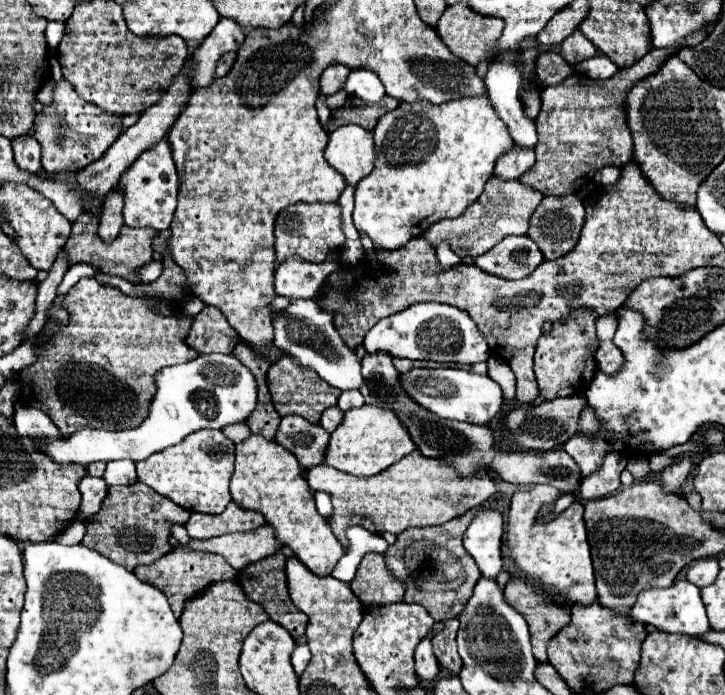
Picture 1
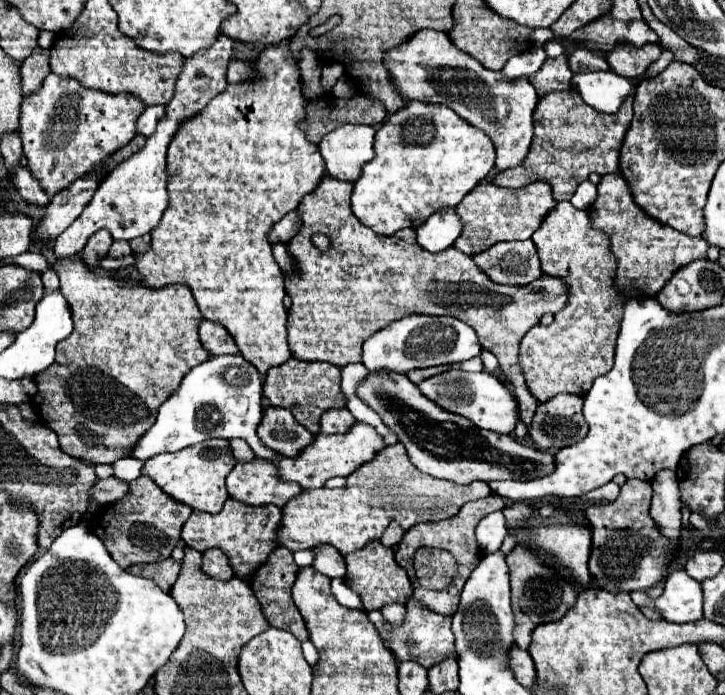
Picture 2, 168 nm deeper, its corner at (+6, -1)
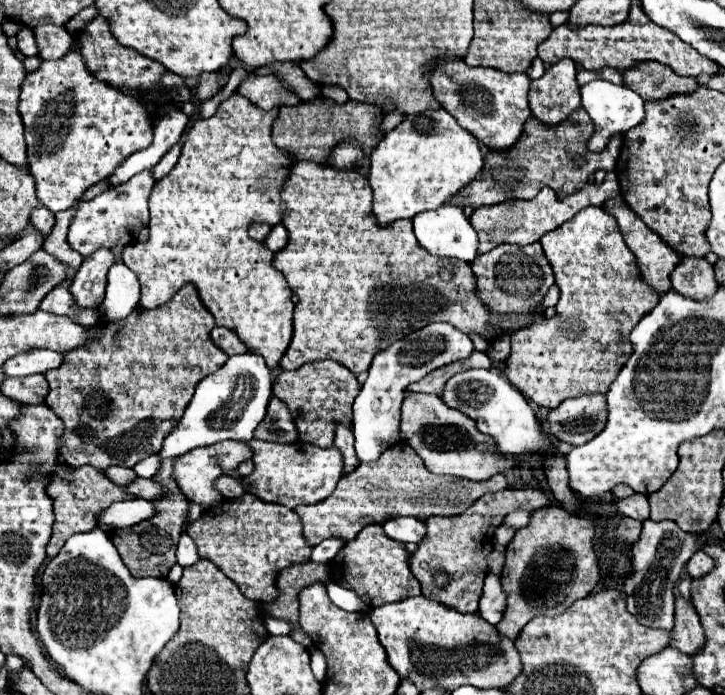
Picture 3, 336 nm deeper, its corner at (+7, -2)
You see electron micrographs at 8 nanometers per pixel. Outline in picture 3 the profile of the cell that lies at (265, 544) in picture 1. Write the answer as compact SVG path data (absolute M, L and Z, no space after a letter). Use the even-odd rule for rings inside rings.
M400 441L384 451L376 461L360 463L352 475L344 475L328 499L312 507L296 507L296 513L304 523L304 537L310 545L316 545L332 535L340 535L340 539L344 541L354 539L356 533L362 529L356 527L360 519L384 523L400 515L412 515L422 521L426 521L430 515L458 515L462 513L460 507L470 507L482 495L498 493L504 489L508 489L504 473L498 473L488 481L478 483L452 475L434 475L426 469L418 453L408 447L408 443ZM432 495L436 499L432 499ZM432 505L436 505L436 509Z

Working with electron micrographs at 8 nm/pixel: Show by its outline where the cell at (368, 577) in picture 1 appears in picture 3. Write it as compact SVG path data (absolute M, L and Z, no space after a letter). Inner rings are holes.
M374 523L366 525L352 541L344 545L344 551L340 551L332 567L336 571L336 581L340 585L354 589L366 605L376 607L420 595L420 583L412 575L408 561L410 553L406 551L406 545L386 537L382 525Z

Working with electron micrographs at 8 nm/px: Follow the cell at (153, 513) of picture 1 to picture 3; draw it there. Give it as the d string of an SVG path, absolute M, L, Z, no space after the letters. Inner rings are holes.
M162 459L160 471L154 477L158 483L164 483L164 489L166 489L164 499L152 501L158 515L148 519L148 521L142 521L138 525L134 525L134 527L112 529L110 531L112 543L116 545L120 557L124 559L126 567L130 569L130 573L134 577L166 579L170 569L176 565L176 545L178 545L178 537L180 537L180 531L182 531L182 521L184 521L184 515L188 511L190 501L180 493L180 487L176 485L174 463L176 463L176 459Z

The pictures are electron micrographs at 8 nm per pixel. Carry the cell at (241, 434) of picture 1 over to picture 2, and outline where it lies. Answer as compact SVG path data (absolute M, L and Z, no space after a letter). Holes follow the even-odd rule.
M241 438L229 440L229 446L231 446L231 450L233 450L235 460L239 460L239 462L247 462L247 460L253 460L253 458L255 458L253 450L249 448L249 444L247 444L245 440L241 440Z

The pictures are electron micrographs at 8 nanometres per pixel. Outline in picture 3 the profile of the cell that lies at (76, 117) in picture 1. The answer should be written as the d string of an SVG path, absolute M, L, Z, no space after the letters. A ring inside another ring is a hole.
M74 41L72 49L58 61L42 61L34 73L28 73L20 87L18 111L26 129L28 169L36 179L36 193L40 203L54 215L74 207L84 191L98 181L104 181L126 157L152 143L152 125L142 103L122 95L108 83L102 83L88 73L80 55L80 45Z

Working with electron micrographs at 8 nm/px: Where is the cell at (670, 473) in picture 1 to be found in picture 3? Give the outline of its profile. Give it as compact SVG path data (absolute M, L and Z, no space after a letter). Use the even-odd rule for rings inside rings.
M644 521L642 533L638 541L632 545L632 573L626 577L622 585L622 593L626 595L628 611L636 617L638 623L652 629L672 631L674 627L674 595L672 589L680 579L680 573L686 561L702 549L700 537L692 533L684 533L676 523L670 521Z

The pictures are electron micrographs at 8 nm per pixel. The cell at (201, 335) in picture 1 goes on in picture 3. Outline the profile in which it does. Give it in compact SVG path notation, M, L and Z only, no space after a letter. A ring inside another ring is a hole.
M214 327L212 329L212 339L228 355L240 355L240 353L248 351L248 347L238 339L238 335L228 331L226 327Z

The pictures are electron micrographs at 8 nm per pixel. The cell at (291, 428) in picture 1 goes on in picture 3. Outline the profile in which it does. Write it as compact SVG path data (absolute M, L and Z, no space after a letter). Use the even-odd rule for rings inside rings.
M276 397L270 399L266 417L262 419L260 427L256 427L254 439L274 441L274 443L292 443L298 439L298 431L294 427L292 415L280 399Z

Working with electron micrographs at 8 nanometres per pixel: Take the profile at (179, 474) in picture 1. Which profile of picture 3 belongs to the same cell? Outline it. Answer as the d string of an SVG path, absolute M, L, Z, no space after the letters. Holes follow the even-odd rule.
M224 441L224 443L216 443L212 447L198 447L196 451L190 451L188 455L178 457L176 467L174 467L176 483L188 501L200 503L200 507L204 507L204 509L212 509L222 503L222 495L212 487L212 481L216 477L220 477L224 471L236 469L242 461L248 461L248 459L252 459L252 449L244 441Z

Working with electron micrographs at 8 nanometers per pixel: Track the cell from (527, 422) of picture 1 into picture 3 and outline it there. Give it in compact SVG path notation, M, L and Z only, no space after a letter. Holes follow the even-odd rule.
M600 393L566 399L548 413L550 433L570 445L584 445L594 439L604 429L606 419L606 397Z

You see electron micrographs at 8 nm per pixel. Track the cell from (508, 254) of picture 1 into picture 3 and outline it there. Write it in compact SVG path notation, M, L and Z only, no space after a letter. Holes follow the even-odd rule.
M532 243L526 247L498 245L490 253L478 255L472 261L472 271L478 283L478 299L492 311L492 331L514 333L532 325L540 315L530 311L534 311L544 301L544 295L554 285L554 271L550 269L550 261L546 259L540 243Z

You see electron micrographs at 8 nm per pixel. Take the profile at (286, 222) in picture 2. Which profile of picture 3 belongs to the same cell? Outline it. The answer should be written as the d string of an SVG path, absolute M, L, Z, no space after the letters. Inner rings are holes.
M252 223L248 229L248 235L256 241L264 241L268 233L270 233L270 225L266 225L266 223Z

